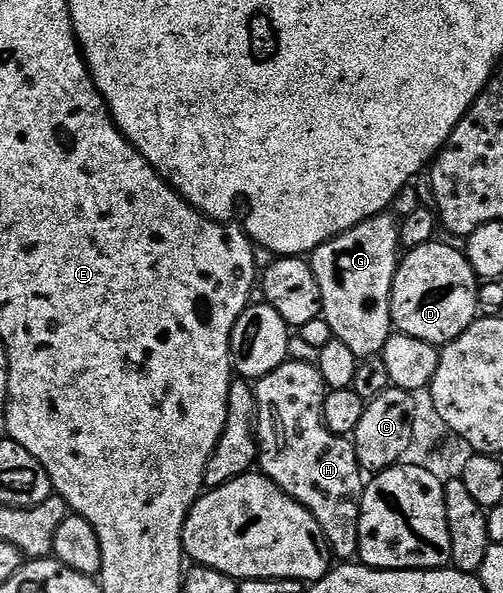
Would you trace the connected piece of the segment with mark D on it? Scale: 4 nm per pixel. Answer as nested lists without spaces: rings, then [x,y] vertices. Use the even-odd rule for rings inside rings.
[[[434,239],[427,245],[408,249],[402,254],[391,292],[392,326],[398,332],[409,335],[413,339],[421,339],[436,347],[442,347],[457,340],[481,313],[479,304],[481,281],[476,277],[466,252],[462,248],[454,249],[451,245],[442,245],[439,241]]]

